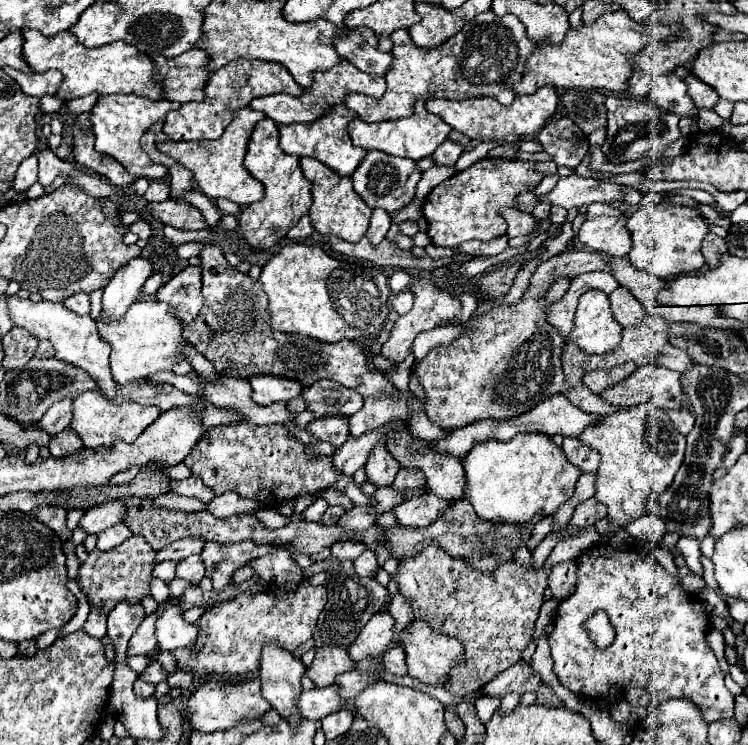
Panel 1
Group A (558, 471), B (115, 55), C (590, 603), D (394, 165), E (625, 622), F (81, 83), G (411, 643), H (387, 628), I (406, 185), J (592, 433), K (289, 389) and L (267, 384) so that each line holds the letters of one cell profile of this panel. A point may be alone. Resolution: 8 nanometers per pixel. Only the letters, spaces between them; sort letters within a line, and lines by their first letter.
A
B F
C E
D I
G
H
J
K L

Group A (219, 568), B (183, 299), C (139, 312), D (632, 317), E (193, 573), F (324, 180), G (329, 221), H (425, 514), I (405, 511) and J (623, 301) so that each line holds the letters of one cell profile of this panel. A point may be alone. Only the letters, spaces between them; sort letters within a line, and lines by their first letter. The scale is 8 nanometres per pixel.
A
B
C
D J
E
F G
H I

